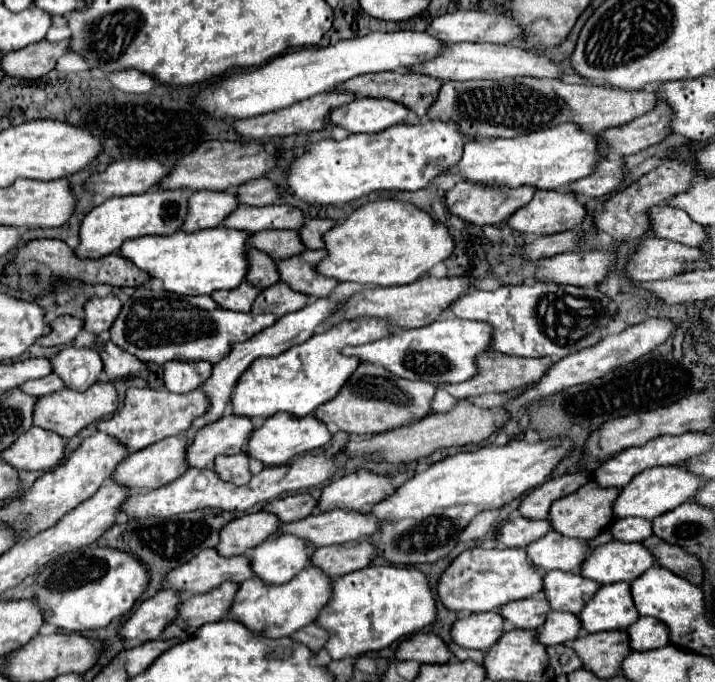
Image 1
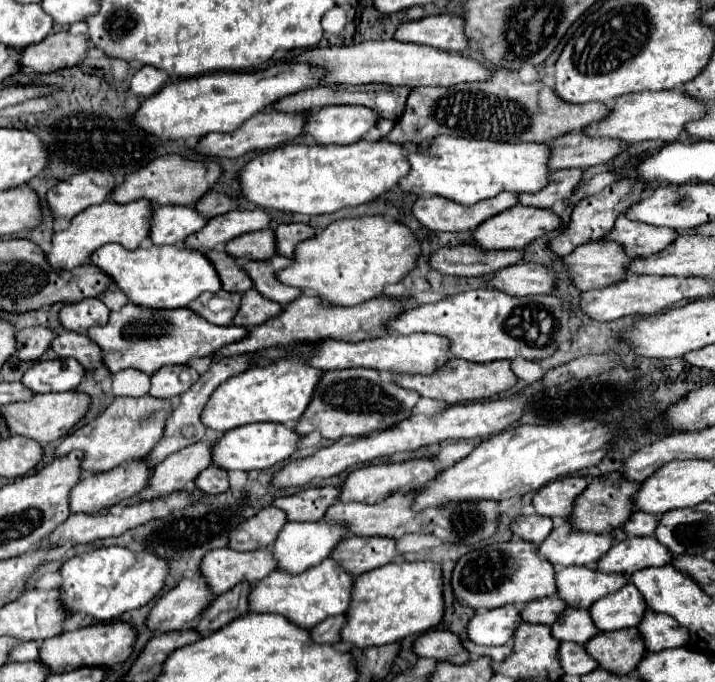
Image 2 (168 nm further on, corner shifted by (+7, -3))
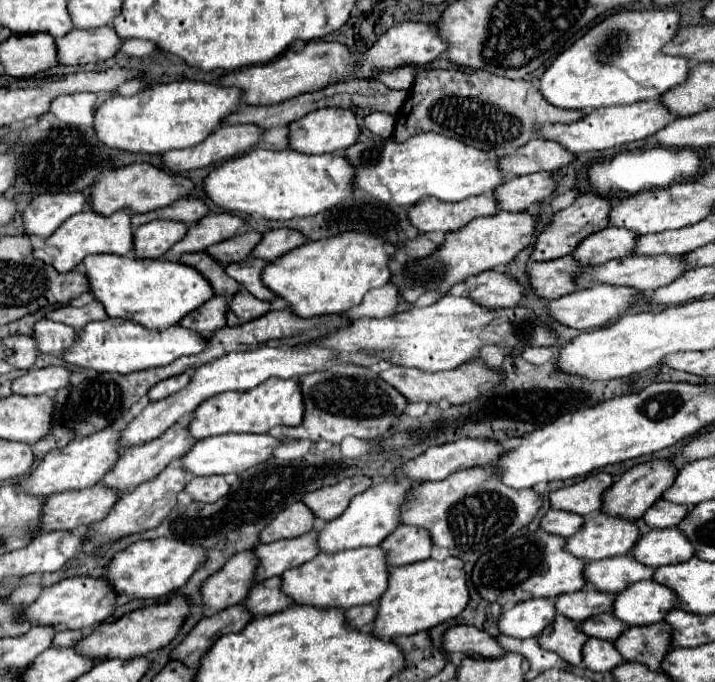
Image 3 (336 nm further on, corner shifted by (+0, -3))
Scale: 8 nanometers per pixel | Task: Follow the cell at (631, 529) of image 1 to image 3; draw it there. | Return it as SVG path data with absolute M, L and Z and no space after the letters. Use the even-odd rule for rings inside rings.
M659 499L647 513L645 513L645 521L649 527L677 527L685 517L687 511L691 511L691 507L683 507L677 503L667 503L665 499Z

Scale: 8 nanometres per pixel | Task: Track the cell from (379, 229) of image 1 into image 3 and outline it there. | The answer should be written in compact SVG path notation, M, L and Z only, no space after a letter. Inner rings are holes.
M347 231L301 245L287 255L281 255L263 269L261 279L263 285L277 297L285 299L289 309L293 309L299 317L335 315L341 313L335 309L349 311L351 307L357 307L369 289L383 287L389 281L391 273L387 261L389 253L385 251L383 239L369 233Z

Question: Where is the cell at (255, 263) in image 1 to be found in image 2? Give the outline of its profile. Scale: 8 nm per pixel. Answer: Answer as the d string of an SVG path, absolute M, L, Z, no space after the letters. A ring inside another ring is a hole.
M212 249L208 251L208 257L220 275L222 289L236 291L236 293L244 293L252 289L252 279L244 275L244 269L236 263L236 257L228 255L224 249Z

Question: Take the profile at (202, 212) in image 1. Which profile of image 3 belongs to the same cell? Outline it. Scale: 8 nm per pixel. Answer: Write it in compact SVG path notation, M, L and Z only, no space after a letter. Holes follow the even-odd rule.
M151 221L133 233L133 253L139 259L159 259L171 245L185 237L187 227L179 221Z

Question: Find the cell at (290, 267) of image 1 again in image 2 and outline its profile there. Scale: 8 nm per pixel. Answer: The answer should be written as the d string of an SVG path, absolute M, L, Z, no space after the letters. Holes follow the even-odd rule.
M274 255L268 261L246 261L242 267L254 281L254 289L258 289L266 299L272 299L280 305L288 305L294 299L302 297L302 289L288 287L278 281L276 273L288 265L292 265L294 259L284 255Z

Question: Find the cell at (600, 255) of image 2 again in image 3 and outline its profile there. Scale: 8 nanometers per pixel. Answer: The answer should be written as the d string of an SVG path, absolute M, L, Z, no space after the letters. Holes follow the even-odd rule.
M571 255L543 263L527 261L531 291L541 299L559 299L575 291L575 271L581 271L581 265Z

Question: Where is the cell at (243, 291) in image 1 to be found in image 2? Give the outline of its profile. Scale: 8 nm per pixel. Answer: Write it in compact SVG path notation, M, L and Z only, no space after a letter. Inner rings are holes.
M222 289L220 293L200 295L190 303L190 309L214 325L230 325L240 307L240 299L240 293L228 293Z

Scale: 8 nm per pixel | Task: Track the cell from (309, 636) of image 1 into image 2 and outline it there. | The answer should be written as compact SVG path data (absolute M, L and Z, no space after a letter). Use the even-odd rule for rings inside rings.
M344 615L324 619L320 625L310 629L310 639L314 643L328 643L328 645L338 643L340 641L340 627L342 627L344 621L346 621Z

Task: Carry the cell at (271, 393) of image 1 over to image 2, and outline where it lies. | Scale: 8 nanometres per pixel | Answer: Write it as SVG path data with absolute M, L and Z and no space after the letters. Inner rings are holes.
M292 353L292 359L280 357L278 361L268 363L268 367L250 367L248 371L226 379L210 397L202 411L202 423L218 433L230 431L234 427L242 427L258 421L274 421L294 428L296 421L306 411L316 383L324 371L316 371L316 367L308 367L308 355Z

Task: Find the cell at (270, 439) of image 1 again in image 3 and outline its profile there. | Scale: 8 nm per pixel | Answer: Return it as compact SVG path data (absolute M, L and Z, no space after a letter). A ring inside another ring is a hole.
M217 435L215 439L201 439L197 441L181 459L179 465L193 473L195 477L209 477L209 475L227 475L227 473L241 473L255 463L263 463L271 457L273 447L279 445L279 439L271 435Z

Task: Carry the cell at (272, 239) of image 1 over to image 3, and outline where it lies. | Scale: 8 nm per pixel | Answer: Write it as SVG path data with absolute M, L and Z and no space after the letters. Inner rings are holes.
M245 231L241 235L225 239L223 243L207 247L207 255L211 255L217 263L223 263L223 265L237 263L237 261L247 259L259 241L261 241L261 233Z

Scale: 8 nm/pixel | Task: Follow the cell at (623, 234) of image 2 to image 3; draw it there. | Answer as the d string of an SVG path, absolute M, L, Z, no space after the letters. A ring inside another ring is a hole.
M605 227L605 231L591 233L587 239L583 239L583 243L579 243L571 257L583 265L599 265L611 259L631 255L635 239L637 235L627 229Z

